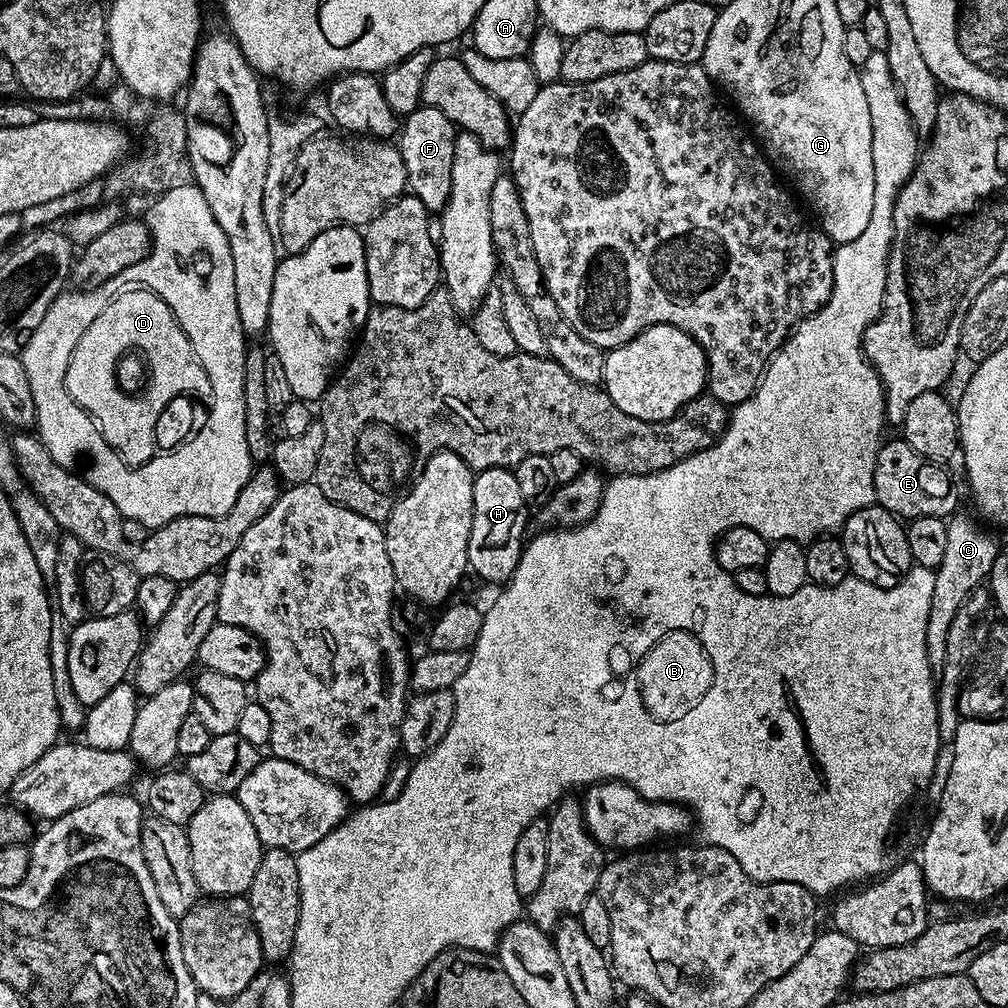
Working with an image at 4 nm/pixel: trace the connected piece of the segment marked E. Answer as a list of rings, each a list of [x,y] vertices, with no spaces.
[[[903,438],[881,443],[874,466],[876,504],[897,518],[918,516],[951,517],[957,511],[956,488],[945,469],[931,460],[923,460]]]

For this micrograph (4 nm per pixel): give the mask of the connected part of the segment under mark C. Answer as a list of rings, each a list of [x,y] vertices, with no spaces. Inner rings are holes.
[[[960,510],[947,521],[946,554],[942,554],[942,562],[934,569],[932,577],[930,618],[926,622],[926,650],[928,661],[934,670],[940,670],[944,664],[946,636],[955,614],[968,596],[991,577],[996,555],[1001,550],[1001,545],[996,544],[995,538],[987,532],[989,529],[975,515],[972,516],[967,516]]]

